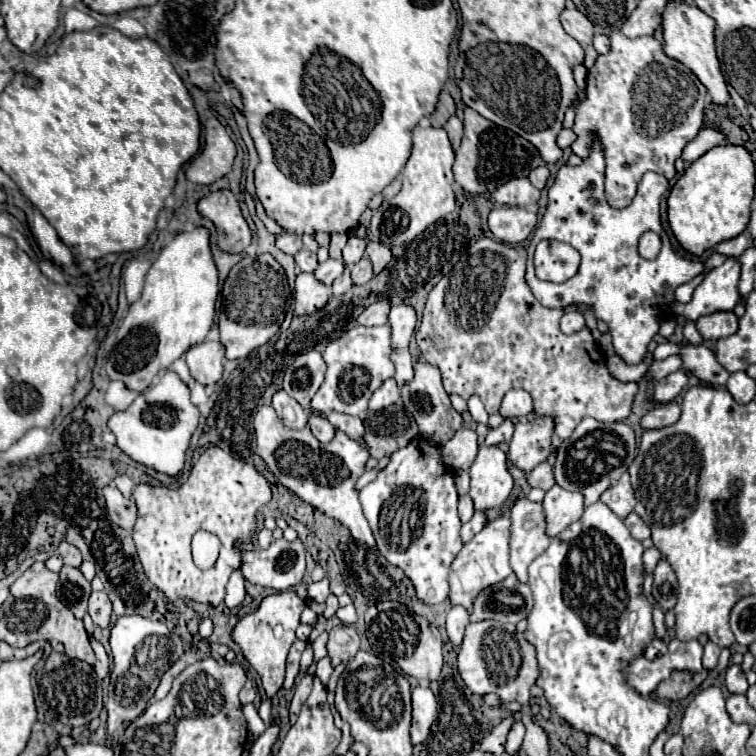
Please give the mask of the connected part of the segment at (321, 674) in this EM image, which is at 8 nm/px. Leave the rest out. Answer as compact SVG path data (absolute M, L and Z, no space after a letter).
M323 657L321 661L317 661L317 671L315 671L315 675L321 679L321 683L323 683L323 685L327 683L327 679L329 679L331 671L333 671L333 667L331 667L331 659Z

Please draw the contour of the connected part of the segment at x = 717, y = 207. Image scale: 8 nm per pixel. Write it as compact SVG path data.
M717 145L693 161L673 185L667 199L669 227L679 245L701 255L721 241L737 237L749 223L749 205L755 193L755 163L743 145Z

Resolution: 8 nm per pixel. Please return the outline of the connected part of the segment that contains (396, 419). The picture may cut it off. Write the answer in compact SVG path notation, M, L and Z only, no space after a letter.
M399 403L377 413L369 413L369 417L363 419L363 425L363 441L375 459L383 459L419 437L415 419Z

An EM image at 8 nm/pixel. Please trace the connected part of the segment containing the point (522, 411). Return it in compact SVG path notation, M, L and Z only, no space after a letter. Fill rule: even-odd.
M511 389L501 403L499 413L503 417L527 417L533 411L533 399L527 391L523 389Z

